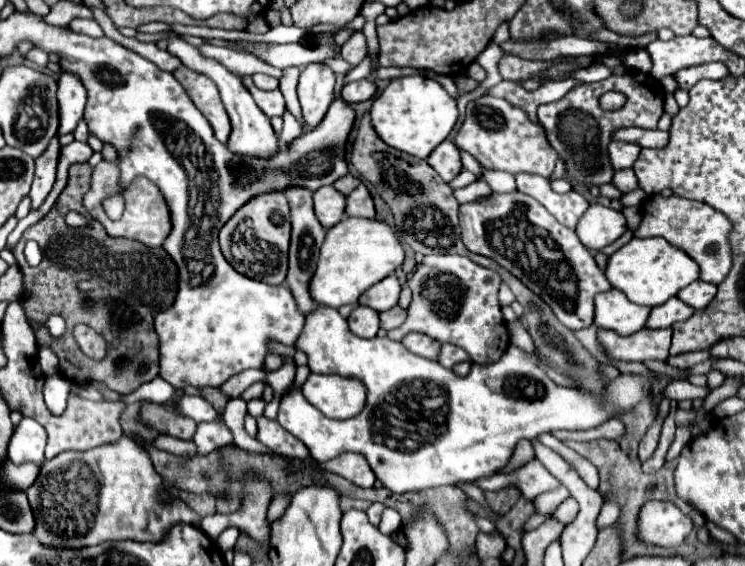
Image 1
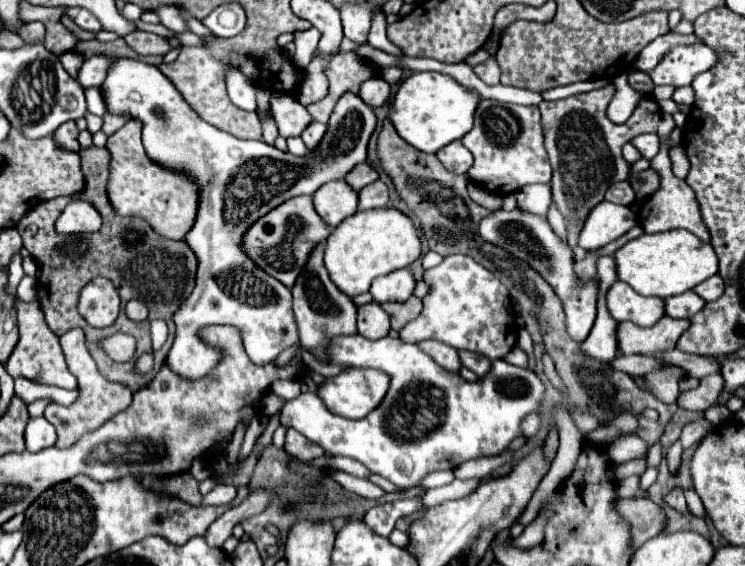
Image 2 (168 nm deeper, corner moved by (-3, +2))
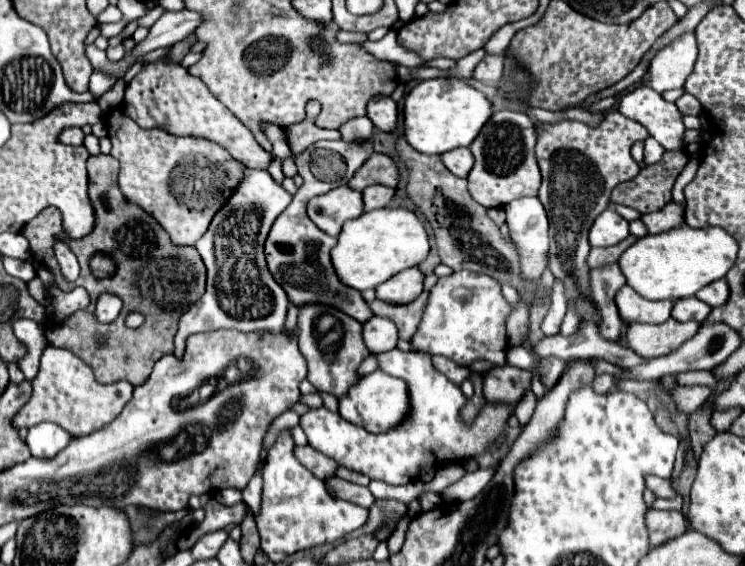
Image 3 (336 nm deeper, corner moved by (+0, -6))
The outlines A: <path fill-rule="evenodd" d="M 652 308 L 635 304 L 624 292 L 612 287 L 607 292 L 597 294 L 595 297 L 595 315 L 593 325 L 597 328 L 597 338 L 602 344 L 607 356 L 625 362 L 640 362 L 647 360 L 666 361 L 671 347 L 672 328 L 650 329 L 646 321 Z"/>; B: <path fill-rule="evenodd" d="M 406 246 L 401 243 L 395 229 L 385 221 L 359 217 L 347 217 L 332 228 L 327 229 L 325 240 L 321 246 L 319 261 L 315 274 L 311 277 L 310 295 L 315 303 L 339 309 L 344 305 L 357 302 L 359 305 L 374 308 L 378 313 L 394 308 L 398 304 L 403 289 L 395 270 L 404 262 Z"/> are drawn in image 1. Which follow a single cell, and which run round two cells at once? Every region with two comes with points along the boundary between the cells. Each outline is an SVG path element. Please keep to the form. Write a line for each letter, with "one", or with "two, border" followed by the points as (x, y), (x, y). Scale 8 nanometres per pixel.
A: two, border (645, 327), (628, 335), (621, 335), (607, 328), (599, 329)
B: two, border (394, 273), (386, 275), (368, 287), (359, 296), (359, 302)

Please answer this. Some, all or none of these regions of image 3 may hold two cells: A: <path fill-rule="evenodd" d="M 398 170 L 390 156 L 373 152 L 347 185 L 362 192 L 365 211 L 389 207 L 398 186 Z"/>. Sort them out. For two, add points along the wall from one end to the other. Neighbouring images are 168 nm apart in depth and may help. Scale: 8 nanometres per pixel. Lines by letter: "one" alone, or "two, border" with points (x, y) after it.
A: two, border (393, 189), (383, 184), (372, 184), (361, 191)

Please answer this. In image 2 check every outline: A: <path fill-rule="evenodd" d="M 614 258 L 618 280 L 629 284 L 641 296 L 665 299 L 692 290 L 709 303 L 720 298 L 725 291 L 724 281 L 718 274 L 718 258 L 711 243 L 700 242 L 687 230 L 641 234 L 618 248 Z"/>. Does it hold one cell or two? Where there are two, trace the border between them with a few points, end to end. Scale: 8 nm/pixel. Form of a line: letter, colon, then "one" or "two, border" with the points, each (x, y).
A: two, border (717, 273), (697, 283), (692, 289)

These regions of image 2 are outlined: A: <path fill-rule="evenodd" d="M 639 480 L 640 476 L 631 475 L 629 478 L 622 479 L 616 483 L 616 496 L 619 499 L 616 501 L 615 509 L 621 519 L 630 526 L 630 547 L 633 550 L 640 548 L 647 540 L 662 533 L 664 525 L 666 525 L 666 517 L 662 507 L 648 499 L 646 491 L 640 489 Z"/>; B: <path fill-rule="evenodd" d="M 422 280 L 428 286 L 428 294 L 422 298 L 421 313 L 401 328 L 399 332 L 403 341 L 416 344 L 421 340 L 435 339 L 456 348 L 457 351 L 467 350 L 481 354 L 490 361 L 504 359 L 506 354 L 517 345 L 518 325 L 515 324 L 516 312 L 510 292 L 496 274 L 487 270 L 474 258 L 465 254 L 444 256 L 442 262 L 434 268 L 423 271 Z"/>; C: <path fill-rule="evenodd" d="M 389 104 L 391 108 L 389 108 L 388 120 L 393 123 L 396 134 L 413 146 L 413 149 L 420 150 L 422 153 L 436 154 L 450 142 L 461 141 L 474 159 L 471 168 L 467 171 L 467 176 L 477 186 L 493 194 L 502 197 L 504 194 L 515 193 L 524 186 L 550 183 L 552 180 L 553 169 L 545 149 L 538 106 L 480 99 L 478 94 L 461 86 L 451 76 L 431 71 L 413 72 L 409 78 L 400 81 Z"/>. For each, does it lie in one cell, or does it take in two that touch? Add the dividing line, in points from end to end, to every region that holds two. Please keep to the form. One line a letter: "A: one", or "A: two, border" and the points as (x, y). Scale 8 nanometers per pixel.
A: two, border (646, 496), (632, 496), (619, 498)
B: one
C: two, border (480, 99), (473, 112), (472, 126), (460, 140)

